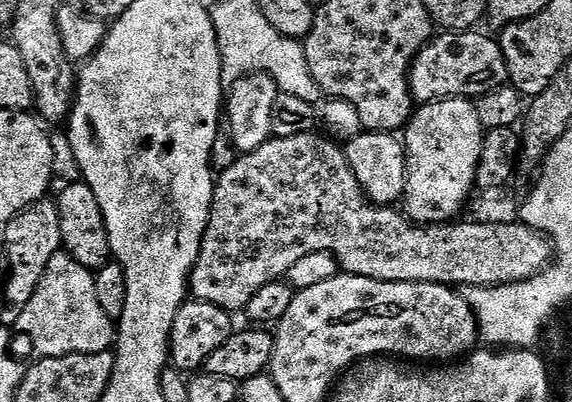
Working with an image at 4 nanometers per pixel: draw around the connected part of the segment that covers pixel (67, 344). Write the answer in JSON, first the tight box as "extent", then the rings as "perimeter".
{"extent":[17,253,116,359],"perimeter":[[[65,253],[56,254],[48,261],[31,299],[17,312],[18,327],[30,338],[35,356],[47,359],[87,355],[109,351],[115,346],[116,327],[102,308],[94,275],[91,268],[80,265],[80,261]]]}

